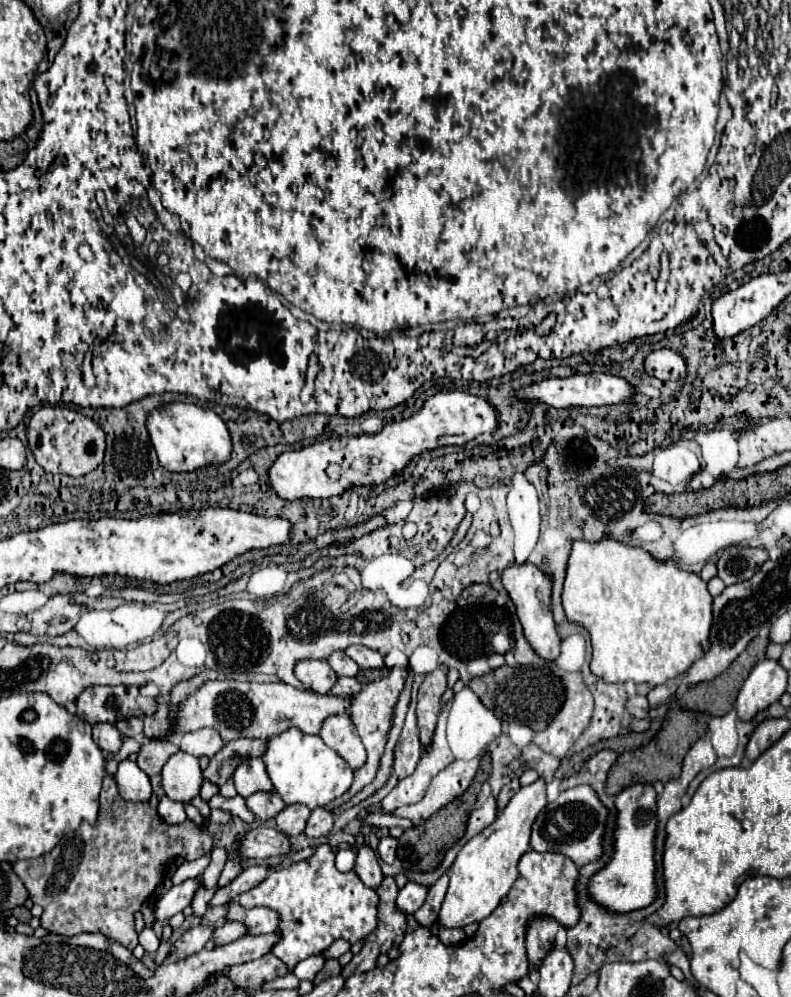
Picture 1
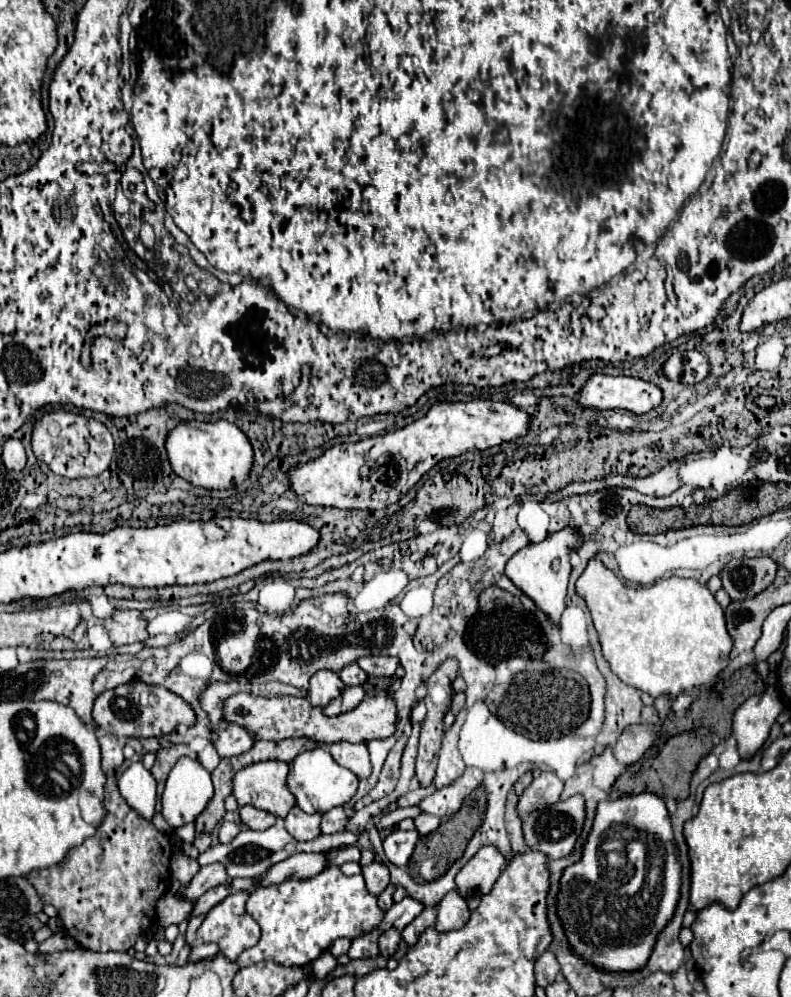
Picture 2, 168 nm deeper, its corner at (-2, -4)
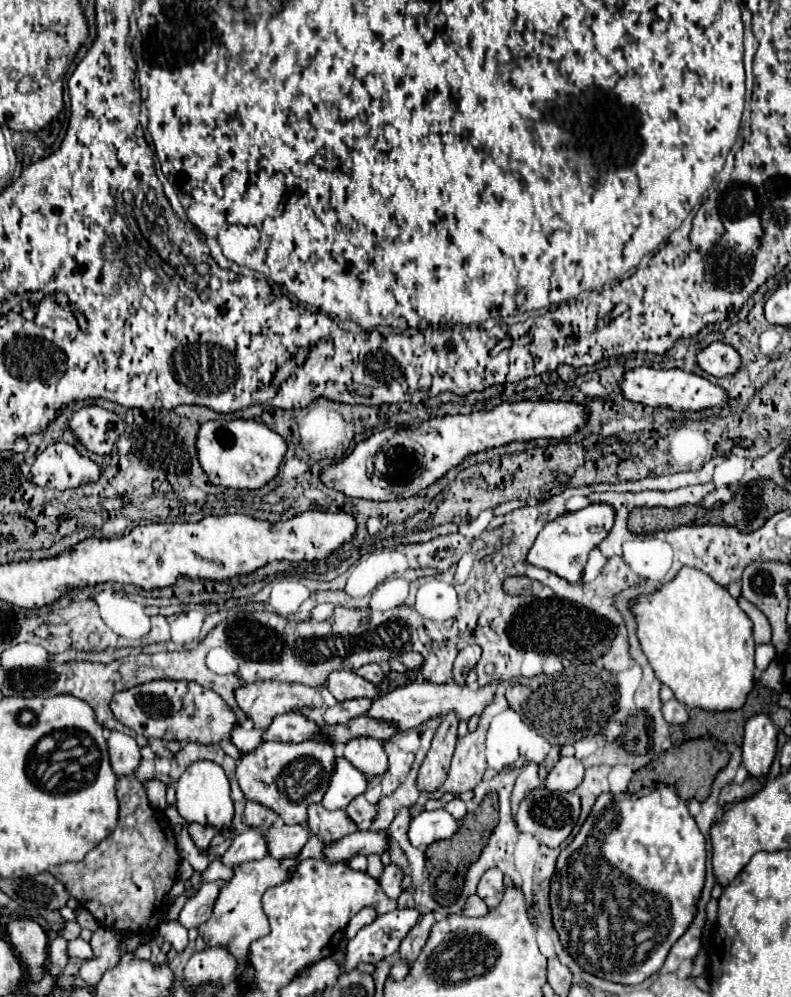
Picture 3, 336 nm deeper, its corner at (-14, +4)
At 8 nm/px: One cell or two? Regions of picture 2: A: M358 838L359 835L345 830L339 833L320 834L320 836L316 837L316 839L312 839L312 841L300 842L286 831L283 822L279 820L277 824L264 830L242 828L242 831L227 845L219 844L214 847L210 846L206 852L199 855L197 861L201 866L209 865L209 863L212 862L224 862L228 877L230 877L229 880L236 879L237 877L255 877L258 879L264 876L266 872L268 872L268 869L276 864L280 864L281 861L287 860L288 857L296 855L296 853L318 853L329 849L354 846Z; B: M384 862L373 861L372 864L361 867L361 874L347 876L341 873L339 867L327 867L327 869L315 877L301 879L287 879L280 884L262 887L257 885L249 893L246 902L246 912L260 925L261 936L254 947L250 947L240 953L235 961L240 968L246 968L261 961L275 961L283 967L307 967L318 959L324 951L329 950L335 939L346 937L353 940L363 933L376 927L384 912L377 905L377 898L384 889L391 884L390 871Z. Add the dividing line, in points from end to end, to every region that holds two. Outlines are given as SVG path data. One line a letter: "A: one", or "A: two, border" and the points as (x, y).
A: one
B: two, border (361, 873), (364, 885), (377, 897)

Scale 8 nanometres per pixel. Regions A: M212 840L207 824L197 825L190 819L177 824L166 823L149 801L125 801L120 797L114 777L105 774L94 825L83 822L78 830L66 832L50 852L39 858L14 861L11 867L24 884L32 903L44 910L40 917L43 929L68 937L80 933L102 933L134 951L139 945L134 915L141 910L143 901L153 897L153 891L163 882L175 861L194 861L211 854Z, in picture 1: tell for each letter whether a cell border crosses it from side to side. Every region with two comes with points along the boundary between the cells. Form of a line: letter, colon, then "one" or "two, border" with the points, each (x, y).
A: one

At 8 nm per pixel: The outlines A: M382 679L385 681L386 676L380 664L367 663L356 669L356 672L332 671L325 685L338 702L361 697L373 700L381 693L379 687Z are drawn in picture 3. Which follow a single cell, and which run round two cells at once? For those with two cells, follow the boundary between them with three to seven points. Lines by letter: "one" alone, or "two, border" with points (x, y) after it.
A: two, border (355, 672), (367, 680), (378, 687)

